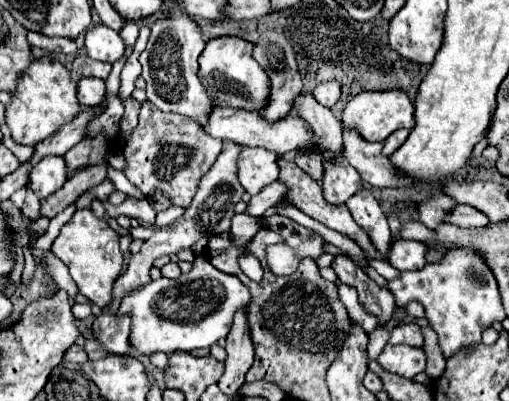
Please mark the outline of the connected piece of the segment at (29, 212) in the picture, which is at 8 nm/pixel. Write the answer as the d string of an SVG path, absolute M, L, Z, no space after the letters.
M29 181L26 182L26 188L28 188L28 196L26 196L26 200L24 200L22 214L24 214L26 218L32 218L32 222L34 222L34 220L38 220L36 212L38 212L38 202L40 202L40 200L34 196L34 192L32 192L32 188L30 188Z

